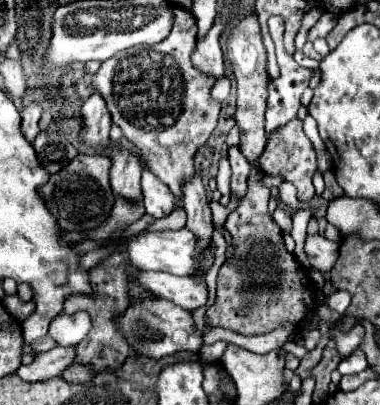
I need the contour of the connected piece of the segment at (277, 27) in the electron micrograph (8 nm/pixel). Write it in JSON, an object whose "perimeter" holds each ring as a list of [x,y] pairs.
{"perimeter":[[[270,17],[268,19],[270,25],[270,35],[276,48],[276,57],[278,65],[280,65],[280,79],[270,81],[268,85],[268,109],[266,109],[266,133],[274,133],[276,129],[280,129],[282,125],[290,123],[292,119],[298,117],[298,109],[300,109],[300,97],[304,93],[304,89],[310,85],[312,79],[312,71],[300,67],[286,51],[282,45],[282,35],[284,35],[284,19],[282,17]]]}

